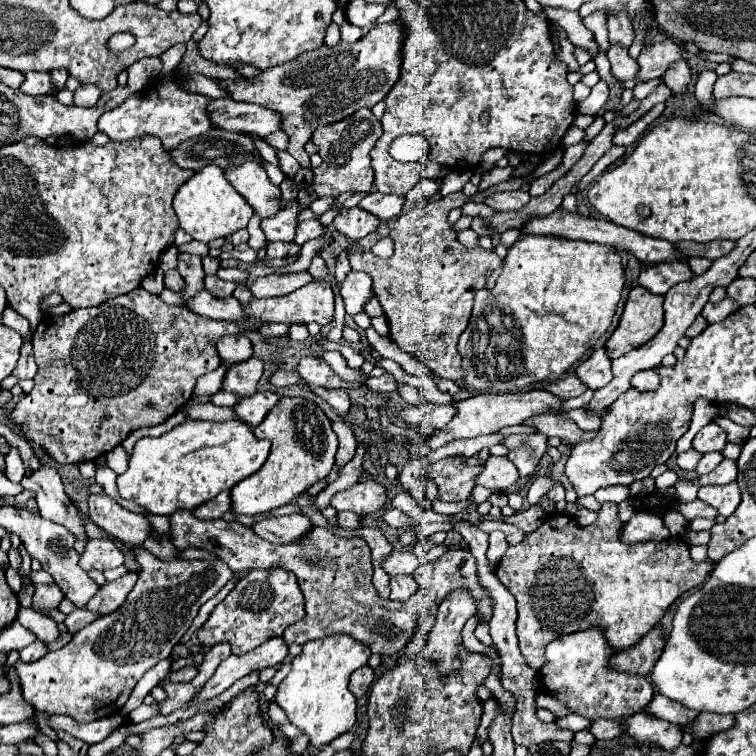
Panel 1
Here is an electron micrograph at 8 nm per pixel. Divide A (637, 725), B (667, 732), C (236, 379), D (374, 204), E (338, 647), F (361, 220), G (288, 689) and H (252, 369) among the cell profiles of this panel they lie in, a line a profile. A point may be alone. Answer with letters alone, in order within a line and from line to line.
A B
C H
D
E G
F

